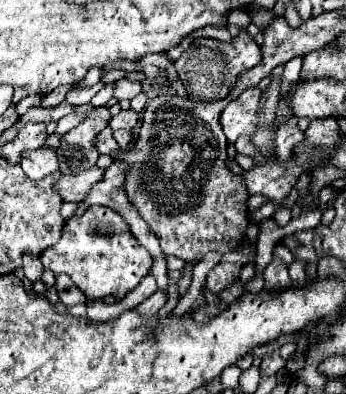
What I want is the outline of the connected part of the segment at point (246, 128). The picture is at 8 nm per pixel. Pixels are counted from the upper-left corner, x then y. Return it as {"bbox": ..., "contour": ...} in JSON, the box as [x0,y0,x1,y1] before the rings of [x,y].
{"bbox":[221,88,261,142],"contour":[[[259,88],[245,90],[237,100],[233,100],[221,114],[221,126],[229,142],[235,142],[241,134],[253,134],[257,128],[257,100],[261,96]]]}

